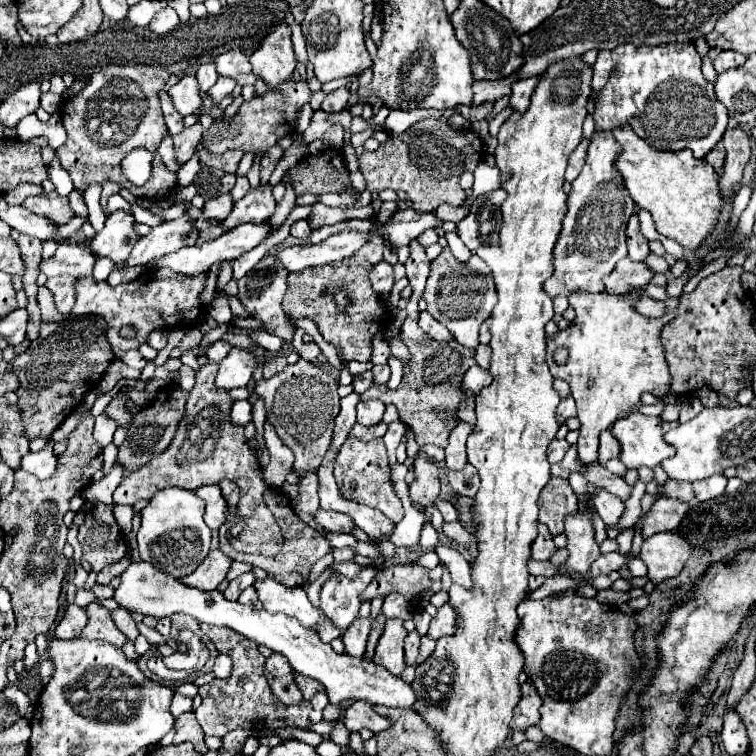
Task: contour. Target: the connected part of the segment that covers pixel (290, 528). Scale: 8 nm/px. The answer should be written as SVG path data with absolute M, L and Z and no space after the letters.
M274 489L274 497L270 497L268 507L270 507L270 511L274 513L274 517L276 517L276 521L278 521L278 525L280 525L280 529L282 529L282 533L284 533L284 545L282 545L280 553L278 553L276 557L250 555L250 553L240 553L240 551L236 551L236 549L230 545L228 537L226 537L228 525L222 525L222 529L220 529L220 551L224 551L224 553L226 553L230 559L234 559L234 561L244 561L244 563L248 563L248 565L252 565L252 567L264 569L270 577L274 578L278 583L286 585L286 587L298 587L298 585L306 579L310 567L312 567L320 557L324 557L324 555L332 549L332 547L330 547L330 541L328 541L320 531L316 531L314 527L306 525L306 523L292 511L290 499L288 499L280 489Z

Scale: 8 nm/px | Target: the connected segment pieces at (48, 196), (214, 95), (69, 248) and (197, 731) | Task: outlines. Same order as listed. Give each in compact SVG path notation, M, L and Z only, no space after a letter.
M56 191L42 193L36 197L28 197L22 205L28 211L32 211L36 215L44 215L46 219L50 219L58 225L64 225L74 217L74 213L68 207L68 197L60 197Z
M218 77L216 85L208 89L208 95L210 95L210 99L212 99L212 103L214 103L214 105L220 105L220 103L222 103L222 99L226 99L226 97L234 91L234 87L236 87L234 79Z
M58 245L54 257L40 263L40 271L46 277L54 275L74 275L74 277L92 277L92 269L96 265L96 257L88 251L88 247L80 245Z
M190 711L190 713L182 713L182 715L176 719L174 729L176 729L174 745L184 743L184 741L190 741L200 755L204 755L204 753L208 751L206 745L204 745L204 733L202 733L202 729L198 727L198 721L196 721L196 717L194 717L192 711Z

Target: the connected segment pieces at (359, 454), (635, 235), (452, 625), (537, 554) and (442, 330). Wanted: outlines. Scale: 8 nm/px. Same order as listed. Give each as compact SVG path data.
M382 437L372 439L368 443L358 441L358 439L346 439L336 463L334 463L334 479L338 483L340 493L350 499L356 501L360 505L368 505L372 509L380 509L390 521L398 523L404 517L404 509L402 503L394 491L392 479L390 479L390 467L388 467L388 453L386 453L386 445L382 441Z
M638 215L630 217L626 227L626 237L628 237L628 257L632 261L642 261L648 255L648 239L640 233Z
M444 603L436 617L430 621L430 629L428 629L428 637L432 639L440 639L444 635L452 635L456 631L456 613L452 609L450 603Z
M538 523L538 537L532 541L532 559L544 561L550 559L550 555L554 553L554 543L552 543L552 535L548 531L548 527L544 523Z
M420 311L418 325L422 327L422 331L424 331L426 335L430 335L430 337L436 339L436 341L450 341L450 339L454 339L454 337L450 335L450 331L448 331L440 321L436 321L432 315L428 315L428 311Z

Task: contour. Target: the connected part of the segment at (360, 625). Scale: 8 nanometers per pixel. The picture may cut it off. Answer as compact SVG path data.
M356 619L342 635L346 653L354 657L364 657L368 635L370 635L370 619Z

